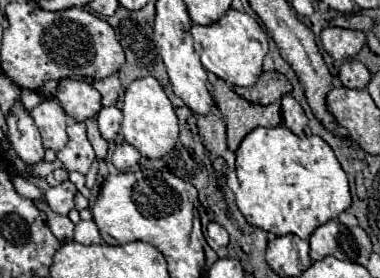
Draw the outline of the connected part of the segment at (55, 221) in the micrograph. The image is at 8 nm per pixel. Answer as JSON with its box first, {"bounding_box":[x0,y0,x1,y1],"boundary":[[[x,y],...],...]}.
{"bounding_box":[33,200,73,242],"boundary":[[[33,200],[37,208],[47,214],[47,224],[51,228],[51,232],[55,234],[55,238],[59,242],[69,242],[73,240],[73,222],[69,220],[69,216],[61,216],[61,214],[55,214],[52,212],[45,202],[41,200]]]}

